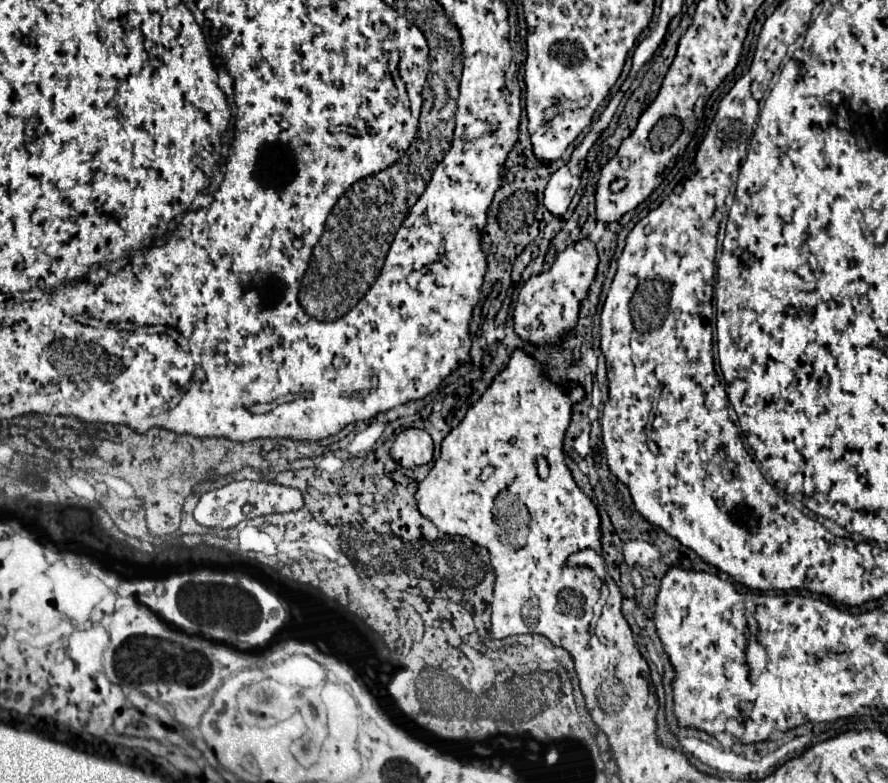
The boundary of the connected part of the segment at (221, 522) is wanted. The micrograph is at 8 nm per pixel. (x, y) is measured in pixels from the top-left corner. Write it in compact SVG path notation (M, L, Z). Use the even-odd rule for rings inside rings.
M241 480L241 482L229 482L227 486L221 486L217 490L211 490L203 494L193 510L193 518L197 524L205 528L233 528L243 520L251 520L257 516L267 516L267 514L285 514L285 512L295 512L303 507L303 495L297 488L291 486L281 486L273 482L253 482L253 480Z

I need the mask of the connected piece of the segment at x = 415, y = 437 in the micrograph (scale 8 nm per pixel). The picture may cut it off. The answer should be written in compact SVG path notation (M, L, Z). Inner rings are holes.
M407 428L395 438L389 454L403 468L417 468L419 464L431 462L433 440L425 430Z

